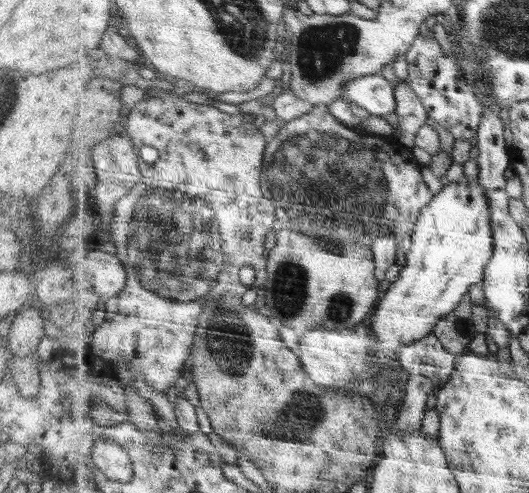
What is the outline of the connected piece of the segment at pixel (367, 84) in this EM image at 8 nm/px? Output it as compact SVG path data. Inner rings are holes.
M382 72L354 79L345 86L343 98L350 106L357 104L380 117L398 108L397 89Z

